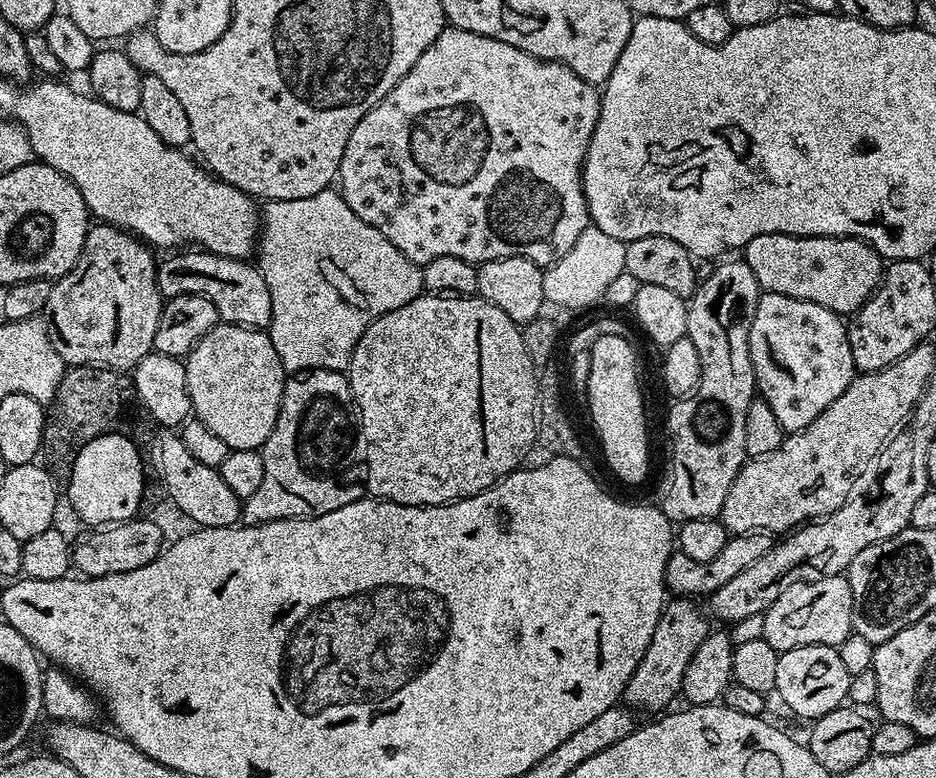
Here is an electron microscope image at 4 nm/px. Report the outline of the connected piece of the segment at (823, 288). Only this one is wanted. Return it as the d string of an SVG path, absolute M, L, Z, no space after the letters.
M777 232L774 234L762 234L758 238L754 238L743 248L742 259L744 263L750 266L750 270L754 270L754 278L759 282L764 292L777 292L790 298L814 302L818 306L826 306L826 310L837 314L845 314L844 312L854 314L861 308L872 297L872 293L876 291L876 288L880 285L880 281L884 279L884 270L886 267L884 257L879 256L873 250L871 244L867 244L864 240L855 240L852 236L787 236L786 234L778 234Z

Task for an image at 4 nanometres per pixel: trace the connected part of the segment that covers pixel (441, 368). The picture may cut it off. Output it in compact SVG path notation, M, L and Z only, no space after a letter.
M421 294L414 297L406 306L382 314L358 338L354 354L346 369L348 385L352 391L355 411L358 413L358 435L362 441L362 456L368 459L368 480L366 488L373 497L393 500L396 504L418 504L435 506L450 504L453 500L464 500L482 490L499 484L504 477L521 467L526 450L538 440L538 383L536 384L537 365L526 354L523 331L498 306L487 300L472 296L453 296L451 294Z

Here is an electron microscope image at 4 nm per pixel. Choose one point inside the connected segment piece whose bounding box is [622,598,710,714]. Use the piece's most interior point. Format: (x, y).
(681, 628)

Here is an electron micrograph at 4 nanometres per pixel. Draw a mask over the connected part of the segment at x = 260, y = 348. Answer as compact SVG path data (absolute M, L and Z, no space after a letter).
M216 324L188 353L184 360L184 369L195 419L202 421L213 434L218 434L218 438L222 438L222 442L226 442L230 450L263 449L280 413L286 379L284 367L278 358L278 350L274 350L274 342L267 331L243 328L240 324Z

